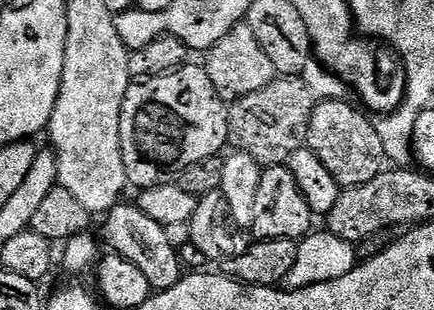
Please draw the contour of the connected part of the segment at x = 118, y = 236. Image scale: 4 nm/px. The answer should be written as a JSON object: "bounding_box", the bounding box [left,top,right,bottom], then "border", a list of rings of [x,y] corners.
{"bounding_box":[103,203,182,291],"border":[[[121,203],[113,207],[111,213],[103,218],[104,241],[109,245],[111,252],[125,261],[134,263],[142,275],[151,283],[153,290],[163,291],[174,287],[182,276],[180,257],[168,238],[169,230],[150,219],[135,205]]]}

